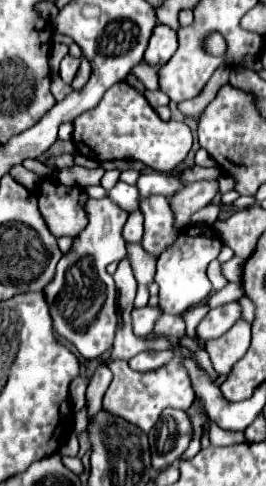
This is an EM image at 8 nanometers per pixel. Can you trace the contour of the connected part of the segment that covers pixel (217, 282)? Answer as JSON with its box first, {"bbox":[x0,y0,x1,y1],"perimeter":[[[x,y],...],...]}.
{"bbox":[206,263,228,291],"perimeter":[[[210,263],[210,267],[206,269],[206,273],[208,273],[208,279],[210,279],[210,283],[212,283],[212,289],[214,289],[214,291],[222,289],[222,287],[228,283],[228,281],[222,277],[222,273],[220,273],[218,263]]]}

